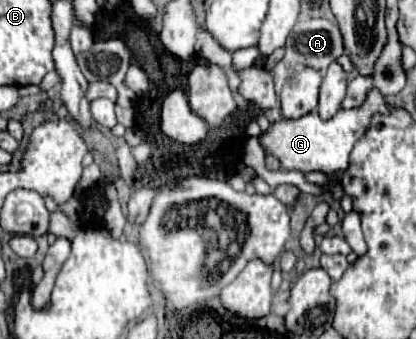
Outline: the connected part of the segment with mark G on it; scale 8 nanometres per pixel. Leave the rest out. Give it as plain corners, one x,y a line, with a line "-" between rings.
370,88
366,100
358,108
338,110
330,120
322,120
318,112
310,112
298,120
280,120
274,122
268,132
260,136
260,144
266,152
276,156
284,170
300,170
300,172
322,172
322,174
338,174
348,170
350,152
354,144
366,134
370,128
370,120
376,114
388,114
390,106
378,88

